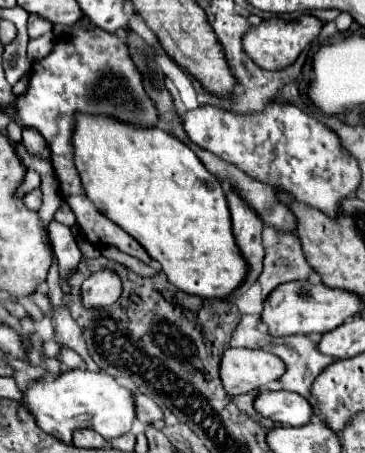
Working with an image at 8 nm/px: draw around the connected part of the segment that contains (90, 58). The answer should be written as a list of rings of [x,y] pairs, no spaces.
[[[76,25],[70,41],[56,43],[56,49],[52,49],[52,53],[44,57],[39,66],[41,69],[35,70],[30,77],[28,93],[16,99],[16,123],[40,131],[40,135],[46,139],[52,153],[50,159],[54,173],[58,177],[62,199],[70,205],[72,213],[76,215],[76,223],[82,229],[84,237],[96,247],[114,245],[120,251],[150,265],[152,259],[142,249],[142,245],[138,245],[138,241],[132,239],[116,223],[112,223],[102,213],[98,213],[96,207],[88,201],[72,161],[70,137],[74,129],[76,111],[92,113],[92,115],[110,115],[142,127],[150,127],[158,123],[156,107],[152,105],[150,97],[144,93],[140,73],[132,65],[124,41],[118,35],[106,33],[100,27],[92,31],[84,31]]]

